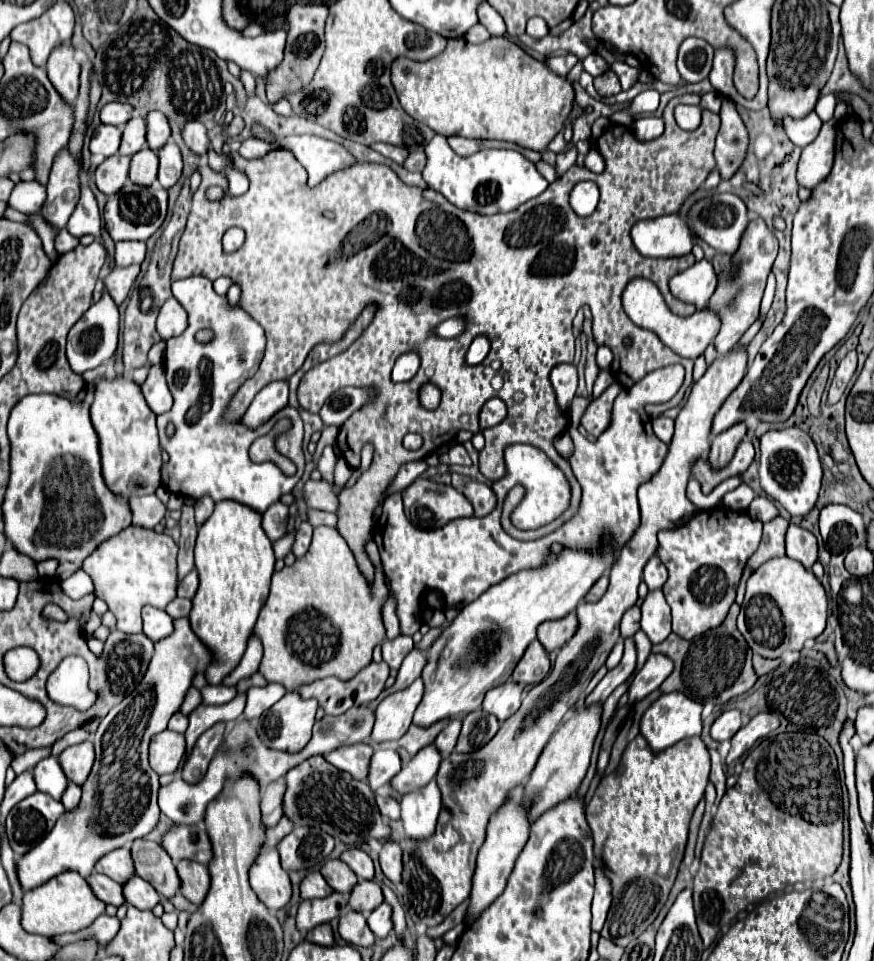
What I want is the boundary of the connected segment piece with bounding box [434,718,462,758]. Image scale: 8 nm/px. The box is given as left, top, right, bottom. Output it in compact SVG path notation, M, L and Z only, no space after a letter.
M454 718L454 720L450 720L450 724L438 734L434 746L436 746L436 750L442 754L442 758L450 756L450 752L454 750L456 738L458 738L458 734L460 734L460 726L462 726L462 720Z

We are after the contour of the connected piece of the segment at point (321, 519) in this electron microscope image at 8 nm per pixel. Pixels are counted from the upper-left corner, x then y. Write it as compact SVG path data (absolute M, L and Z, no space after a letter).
M310 510L310 512L308 512L308 522L310 522L312 526L320 526L320 524L336 526L336 514L322 512L322 510Z

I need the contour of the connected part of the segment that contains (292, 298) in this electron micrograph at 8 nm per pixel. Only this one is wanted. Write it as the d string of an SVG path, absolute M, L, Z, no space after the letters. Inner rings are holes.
M686 94L672 98L663 112L665 122L664 134L650 142L638 142L630 128L624 126L608 126L604 134L596 140L598 150L606 158L606 170L602 174L590 172L586 166L572 166L564 176L560 176L556 182L552 182L538 198L528 200L520 208L506 212L506 214L494 214L494 216L482 216L476 212L468 212L462 208L456 208L450 204L440 192L432 188L416 188L404 184L398 174L384 166L384 164L356 164L350 170L340 170L322 184L310 188L306 184L306 170L302 164L292 156L288 150L272 150L262 158L256 160L244 160L238 152L234 152L234 162L240 170L244 170L250 178L250 190L242 196L230 196L224 194L222 200L208 200L206 190L212 186L220 186L222 190L228 188L228 180L222 174L216 174L208 166L200 168L202 172L202 184L194 192L192 198L192 210L188 216L186 230L180 238L180 250L174 262L171 278L176 281L192 274L202 274L210 280L216 280L218 276L230 276L236 284L242 286L242 298L240 306L250 312L250 316L260 322L260 326L266 330L266 354L262 358L260 370L256 376L246 380L242 388L236 392L236 396L230 402L228 416L232 420L240 418L248 404L254 400L254 396L274 380L288 380L306 360L308 352L316 344L334 344L344 338L344 332L356 322L356 316L368 306L378 304L378 312L372 320L372 324L366 328L360 340L356 340L346 352L340 356L326 360L318 366L314 366L308 374L304 374L300 386L298 386L298 402L308 412L318 412L324 404L324 400L344 388L344 386L376 386L378 398L354 412L344 426L340 428L338 448L342 456L346 458L348 466L358 470L360 468L360 452L364 444L374 446L374 458L366 472L362 472L352 488L346 488L340 492L340 510L338 510L338 532L346 538L348 546L358 558L358 566L362 574L372 582L374 568L368 556L364 554L364 542L370 538L372 532L372 514L376 510L376 504L384 502L388 484L396 478L396 472L400 466L408 462L416 462L436 448L450 444L454 436L460 430L470 430L472 434L480 432L480 410L486 400L500 398L508 414L506 418L492 426L482 430L486 438L486 446L480 452L480 472L488 480L500 480L506 472L504 468L504 448L508 444L532 444L548 454L564 472L570 484L574 484L574 494L570 500L570 508L562 516L562 524L570 520L570 516L576 516L580 510L580 494L582 488L570 468L570 462L564 460L554 450L554 436L566 430L569 426L568 413L558 408L556 396L550 384L550 370L561 363L572 363L575 355L575 338L573 335L574 314L584 304L590 304L594 324L594 340L598 346L608 346L614 354L614 362L610 370L614 372L614 378L624 388L634 386L638 380L642 380L648 372L656 368L664 368L668 364L682 364L686 368L686 380L682 384L682 394L676 394L666 404L648 404L646 412L656 418L664 410L674 408L684 398L686 388L692 384L692 366L694 362L688 358L676 356L668 346L662 344L662 340L644 328L638 328L632 324L632 320L622 310L620 294L628 280L634 276L648 278L656 282L660 292L664 294L664 300L668 308L678 316L690 316L696 312L692 304L680 302L672 296L668 282L672 276L676 276L680 270L686 270L694 264L694 256L676 256L676 258L644 258L638 254L630 240L630 228L642 218L654 218L664 214L674 214L682 208L686 198L694 194L700 184L708 178L708 174L716 168L714 166L714 140L720 128L720 116L702 110L702 124L686 132L682 130L674 120L674 108L678 104L700 104L698 94ZM580 180L594 180L600 188L600 202L594 214L590 216L576 216L570 208L570 192L576 182ZM238 226L246 232L246 242L242 248L238 248L232 254L222 252L222 234L230 228ZM464 314L468 316L468 328L458 338L440 338L434 334L434 328L438 322ZM486 334L490 338L490 352L484 362L476 366L466 364L466 352L470 342L478 336ZM624 340L630 340L630 344L624 344ZM404 352L418 352L420 356L420 370L418 374L408 382L392 382L392 366L398 356ZM492 360L500 360L500 368L492 370ZM492 376L502 376L504 384L500 390L492 388ZM432 380L442 390L442 402L434 412L422 410L418 404L418 394L424 382ZM408 432L416 432L424 438L424 444L420 450L404 450L402 438Z

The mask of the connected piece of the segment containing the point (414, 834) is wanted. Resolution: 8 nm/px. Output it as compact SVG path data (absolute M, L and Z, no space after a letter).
M432 780L422 790L402 796L402 822L410 840L428 840L435 831L440 813L440 790Z

